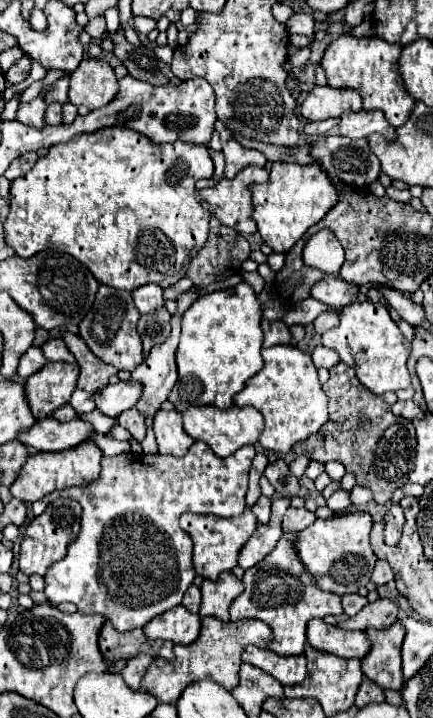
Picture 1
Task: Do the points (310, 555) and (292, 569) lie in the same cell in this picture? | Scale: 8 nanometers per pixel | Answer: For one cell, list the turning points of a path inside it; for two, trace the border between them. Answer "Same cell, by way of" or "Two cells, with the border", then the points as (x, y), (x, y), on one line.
Two cells, with the border (296, 534), (293, 545), (305, 569), (312, 575), (312, 578), (315, 578), (316, 584), (323, 591), (336, 593), (341, 596)

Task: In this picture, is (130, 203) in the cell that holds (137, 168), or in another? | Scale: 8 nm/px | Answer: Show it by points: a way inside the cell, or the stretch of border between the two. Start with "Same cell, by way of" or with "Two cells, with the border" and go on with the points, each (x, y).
Same cell, by way of (136, 186)

